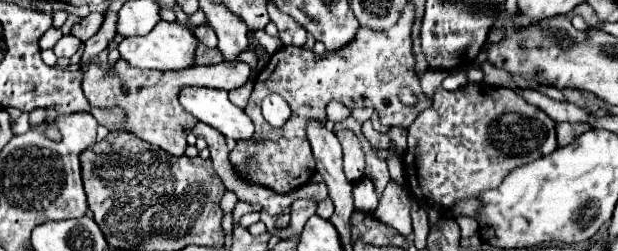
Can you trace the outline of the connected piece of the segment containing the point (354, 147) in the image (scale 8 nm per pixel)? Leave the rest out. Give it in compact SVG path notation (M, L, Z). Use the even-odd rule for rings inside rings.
M340 131L336 137L344 151L344 173L352 183L356 183L360 177L364 177L364 151L360 147L360 141L350 131Z

